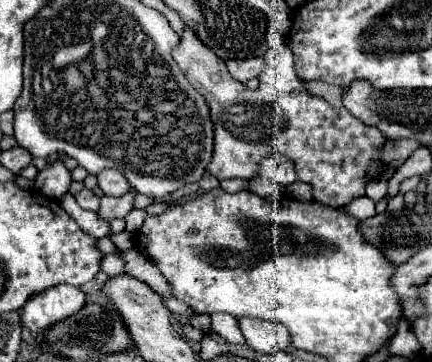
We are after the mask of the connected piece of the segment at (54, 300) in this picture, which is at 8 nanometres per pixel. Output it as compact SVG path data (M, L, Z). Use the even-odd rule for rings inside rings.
M67 284L53 286L43 294L35 294L35 298L27 302L27 306L21 310L21 324L37 334L39 330L45 330L51 324L79 312L83 304L85 294L81 292L81 288Z

